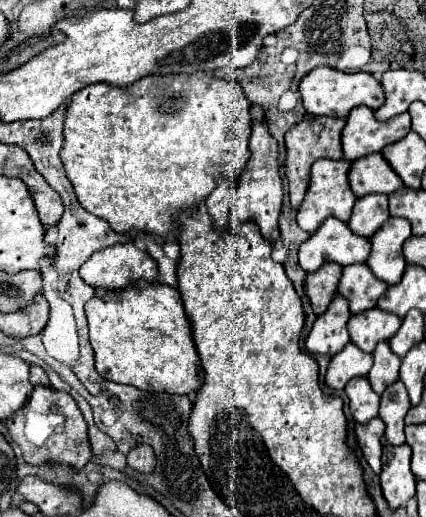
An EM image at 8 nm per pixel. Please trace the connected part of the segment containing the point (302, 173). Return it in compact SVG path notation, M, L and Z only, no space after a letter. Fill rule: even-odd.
M312 118L296 124L292 130L286 134L286 176L290 182L290 206L294 210L300 208L304 194L310 184L310 168L316 160L320 158L330 158L330 160L340 160L342 158L342 146L340 146L340 136L346 126L346 120L342 118Z

